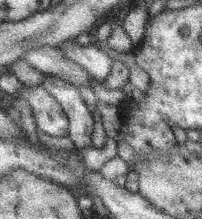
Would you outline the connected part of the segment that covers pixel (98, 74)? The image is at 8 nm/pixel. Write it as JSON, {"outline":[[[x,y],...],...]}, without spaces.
{"outline":[[[69,39],[63,41],[59,49],[68,60],[76,62],[96,81],[104,82],[113,67],[113,60],[95,43],[83,46]]]}

